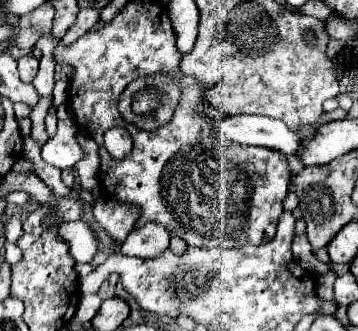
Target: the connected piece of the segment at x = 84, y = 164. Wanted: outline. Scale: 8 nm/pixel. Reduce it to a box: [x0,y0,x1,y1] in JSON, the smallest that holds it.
[76,135,100,191]

